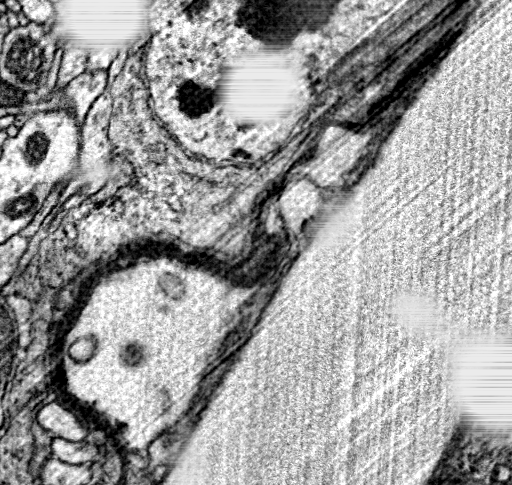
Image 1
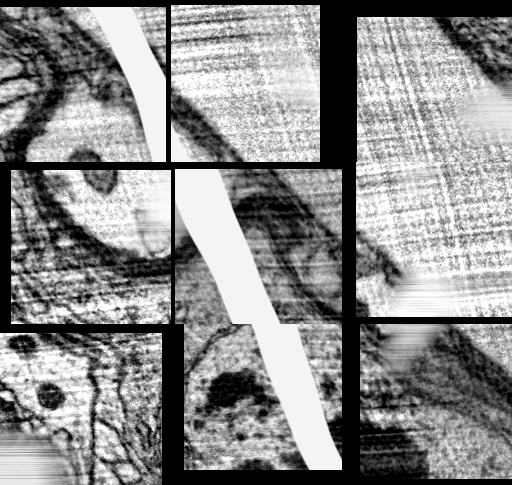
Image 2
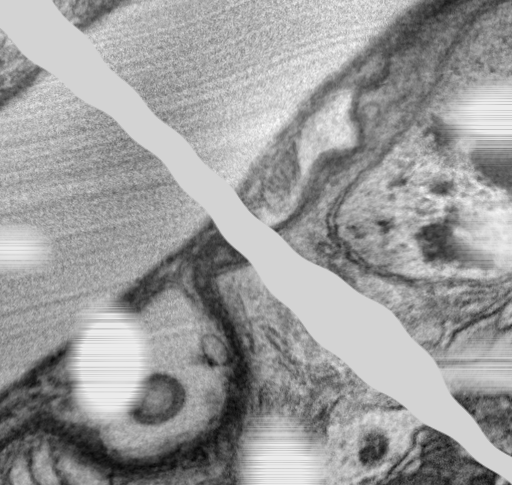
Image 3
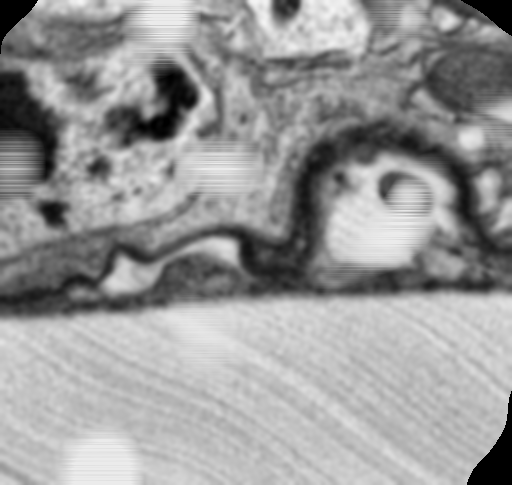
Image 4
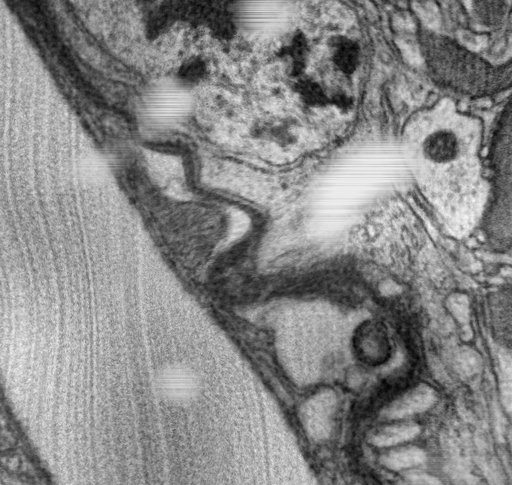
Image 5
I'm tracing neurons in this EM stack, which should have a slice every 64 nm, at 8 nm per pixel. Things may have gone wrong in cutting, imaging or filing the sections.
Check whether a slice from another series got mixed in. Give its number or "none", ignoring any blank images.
none

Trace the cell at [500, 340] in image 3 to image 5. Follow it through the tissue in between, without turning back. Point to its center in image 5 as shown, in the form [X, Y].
[423, 4]

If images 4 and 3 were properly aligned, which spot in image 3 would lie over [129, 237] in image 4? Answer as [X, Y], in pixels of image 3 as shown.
[352, 164]

